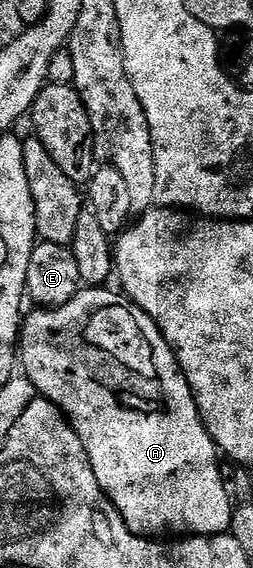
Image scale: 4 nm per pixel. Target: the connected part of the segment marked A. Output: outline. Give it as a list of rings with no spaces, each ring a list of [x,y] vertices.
[[[87,287],[79,291],[66,305],[49,310],[34,310],[30,317],[25,317],[21,325],[20,333],[20,368],[24,376],[30,380],[37,395],[43,400],[49,400],[63,416],[70,422],[70,427],[80,438],[80,442],[86,451],[86,460],[90,464],[92,474],[96,482],[102,487],[102,493],[107,501],[120,514],[120,518],[128,526],[128,530],[134,536],[147,538],[185,538],[188,536],[221,536],[230,531],[230,517],[232,515],[232,503],[226,497],[226,484],[222,481],[222,472],[218,469],[220,452],[208,430],[202,425],[202,419],[198,416],[198,408],[194,405],[194,395],[190,393],[190,384],[183,376],[178,360],[174,357],[169,344],[161,334],[146,336],[142,329],[143,321],[125,303],[117,304],[114,296],[108,290],[109,287]]]

